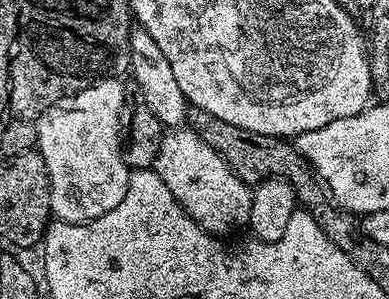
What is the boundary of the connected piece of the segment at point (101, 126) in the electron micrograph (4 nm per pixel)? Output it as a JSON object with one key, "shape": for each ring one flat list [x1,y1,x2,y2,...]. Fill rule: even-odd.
{"shape":[[101,77,86,89,59,100,58,105,47,107,40,114,35,146,46,161,50,177,50,205,53,216,61,223,89,223,110,213,110,209,126,197,130,169,124,163,122,150,122,116,125,111,124,87,120,82,116,77]]}

